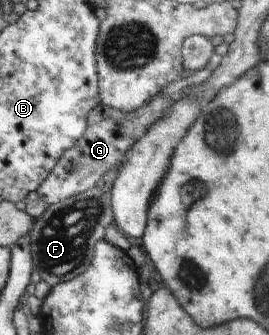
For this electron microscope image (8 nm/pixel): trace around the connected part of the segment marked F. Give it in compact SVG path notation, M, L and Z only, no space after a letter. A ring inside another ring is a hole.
M97 186L63 201L49 204L43 214L34 220L34 224L28 233L32 265L39 271L39 277L53 287L58 283L81 275L92 262L95 244L104 239L105 228L114 223L112 213L110 194L103 194Z

